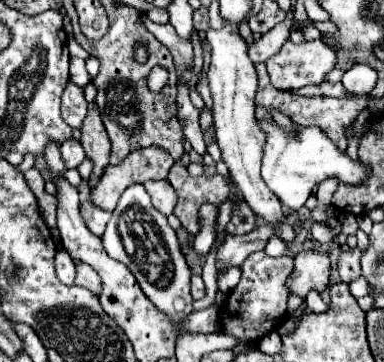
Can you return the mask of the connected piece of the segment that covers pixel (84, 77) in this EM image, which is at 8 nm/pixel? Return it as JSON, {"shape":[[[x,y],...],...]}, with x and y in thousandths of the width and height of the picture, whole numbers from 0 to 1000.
{"shape":[[[185,163],[185,224],[206,240],[221,240],[232,229],[232,207],[221,196],[221,169],[216,163]]]}

